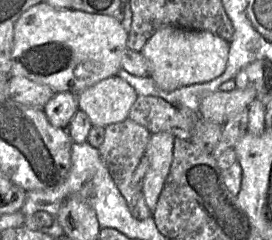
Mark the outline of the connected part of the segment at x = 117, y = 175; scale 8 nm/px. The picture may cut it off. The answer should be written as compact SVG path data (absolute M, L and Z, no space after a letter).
M127 119L104 128L103 143L98 147L101 160L108 169L115 185L127 201L132 215L137 219L152 217L153 213L147 207L142 191L133 191L131 181L140 159L145 154L151 133L142 125Z

